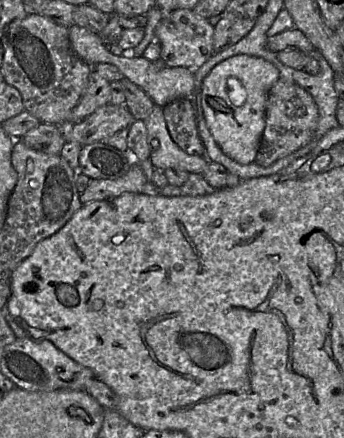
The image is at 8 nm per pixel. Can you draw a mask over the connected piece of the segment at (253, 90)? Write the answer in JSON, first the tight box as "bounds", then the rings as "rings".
{"bounds":[201,54,279,165],"rings":[[[241,54],[217,64],[203,81],[201,107],[206,125],[222,152],[237,163],[246,165],[255,160],[265,128],[268,93],[279,78],[274,64]]]}

